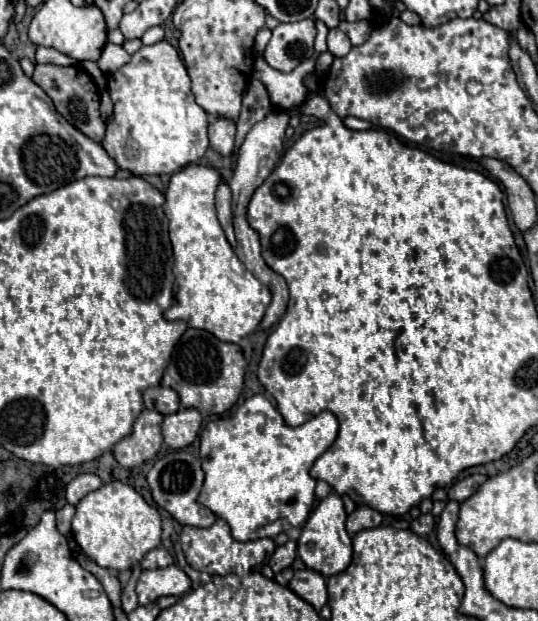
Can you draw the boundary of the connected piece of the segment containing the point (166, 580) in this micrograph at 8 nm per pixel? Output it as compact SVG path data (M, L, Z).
M170 565L164 569L142 571L138 585L136 585L138 603L142 605L154 603L158 597L164 597L164 595L180 597L186 591L190 591L190 579L176 565Z

